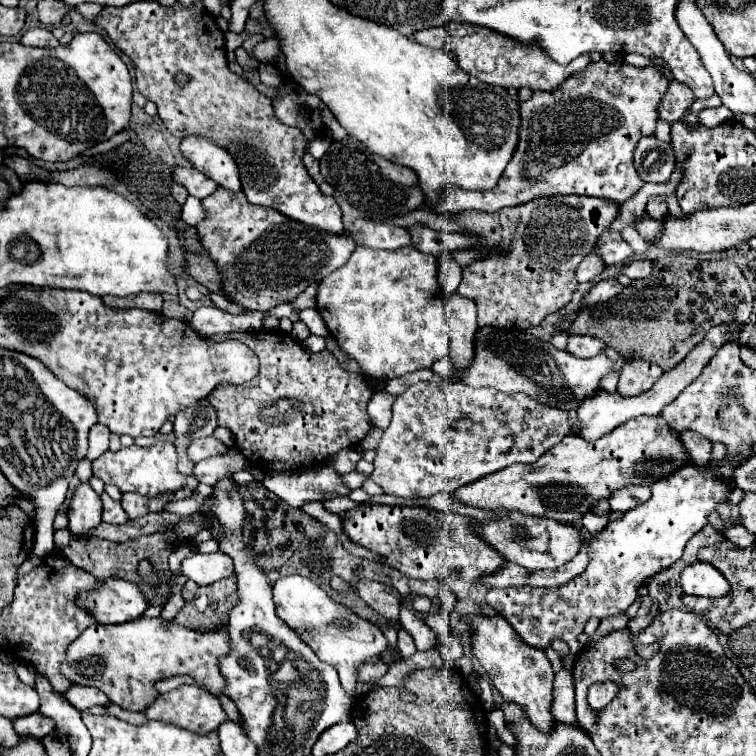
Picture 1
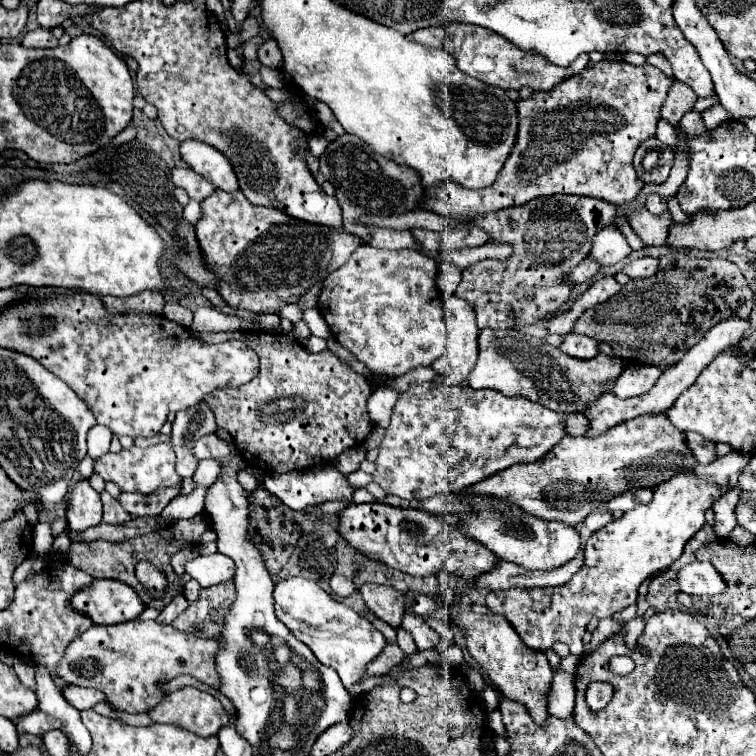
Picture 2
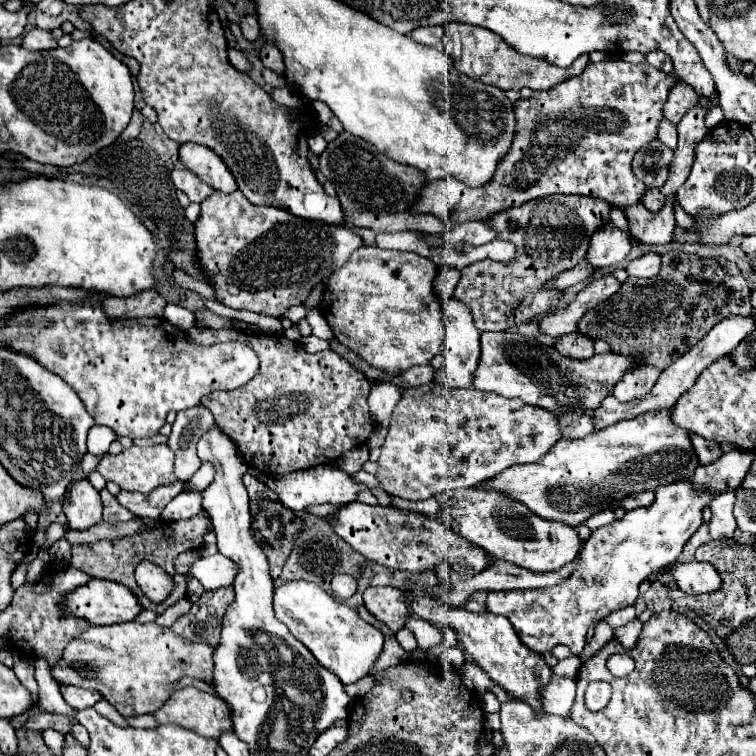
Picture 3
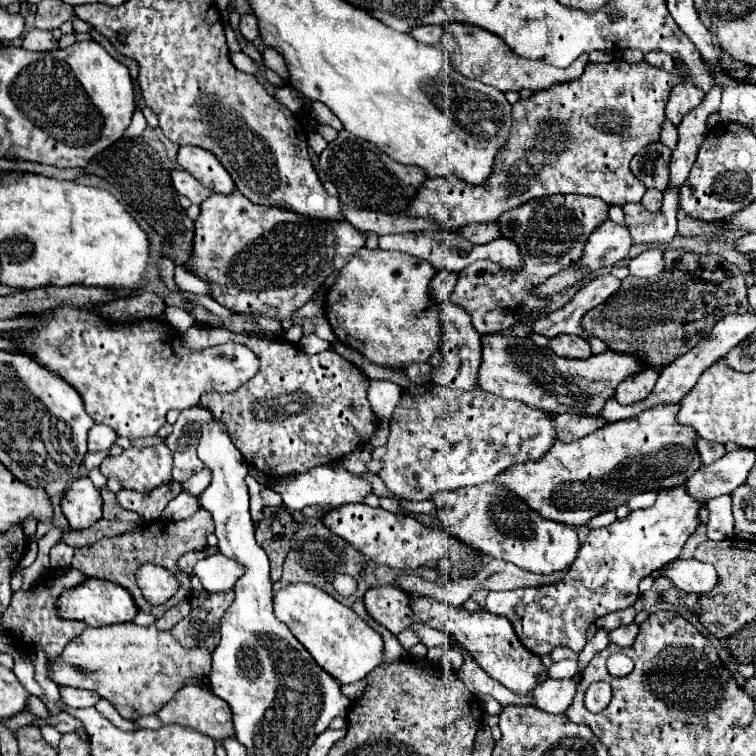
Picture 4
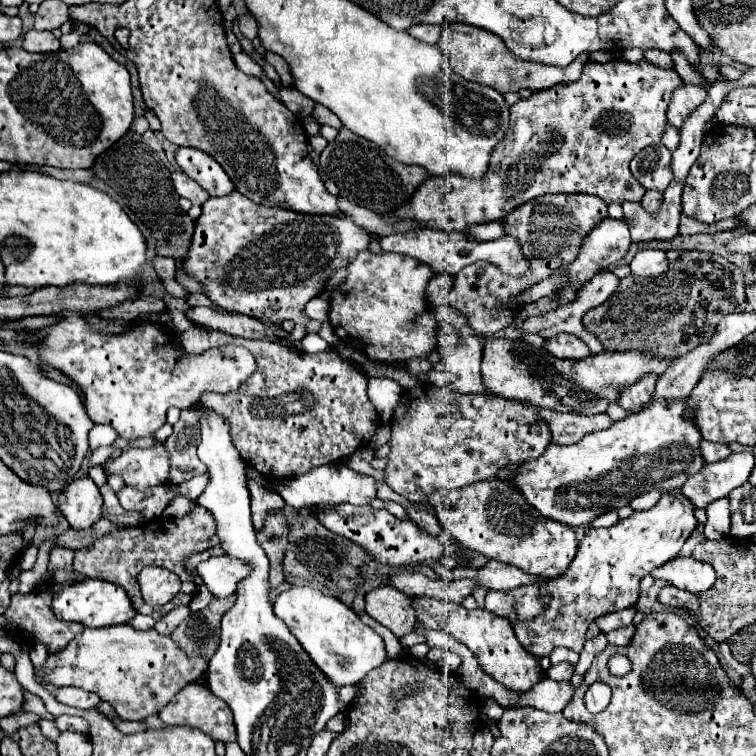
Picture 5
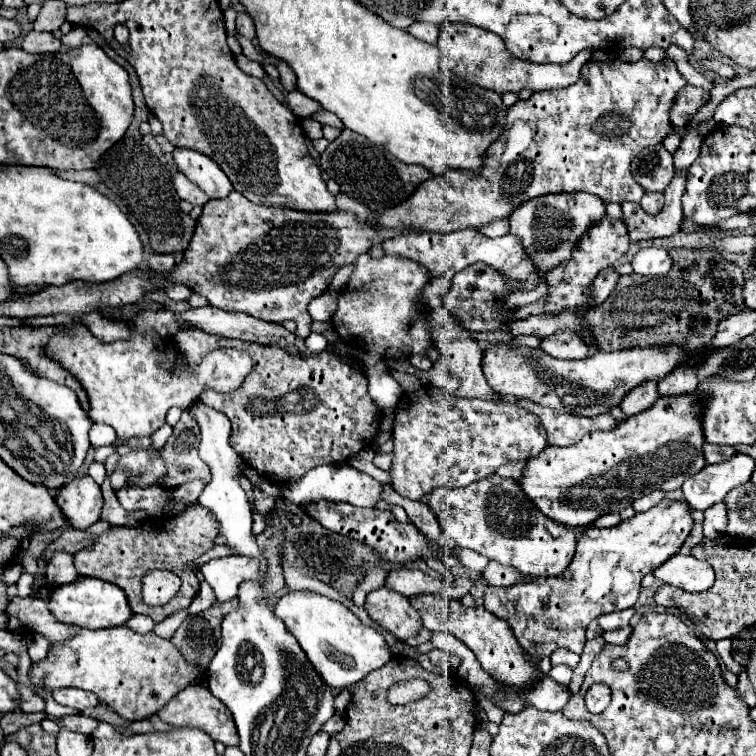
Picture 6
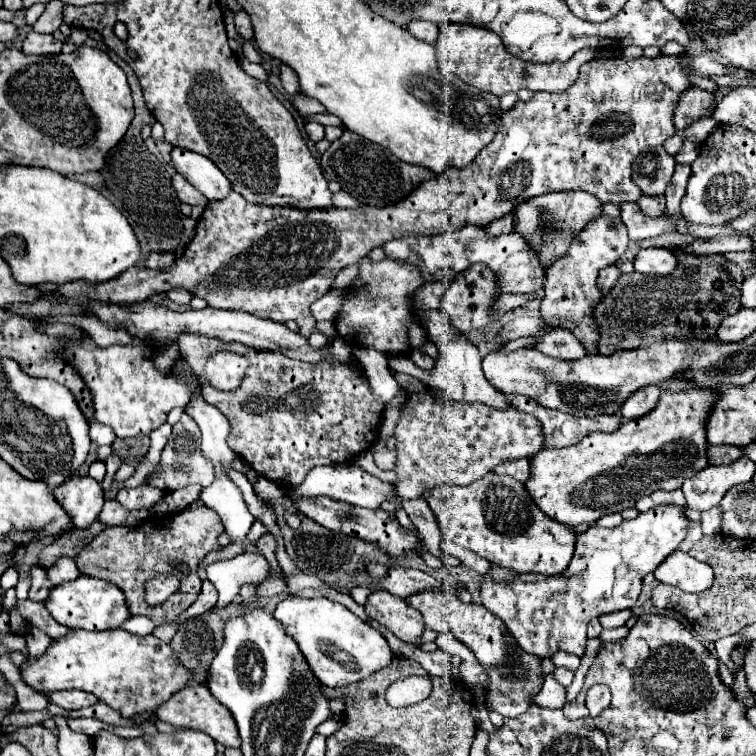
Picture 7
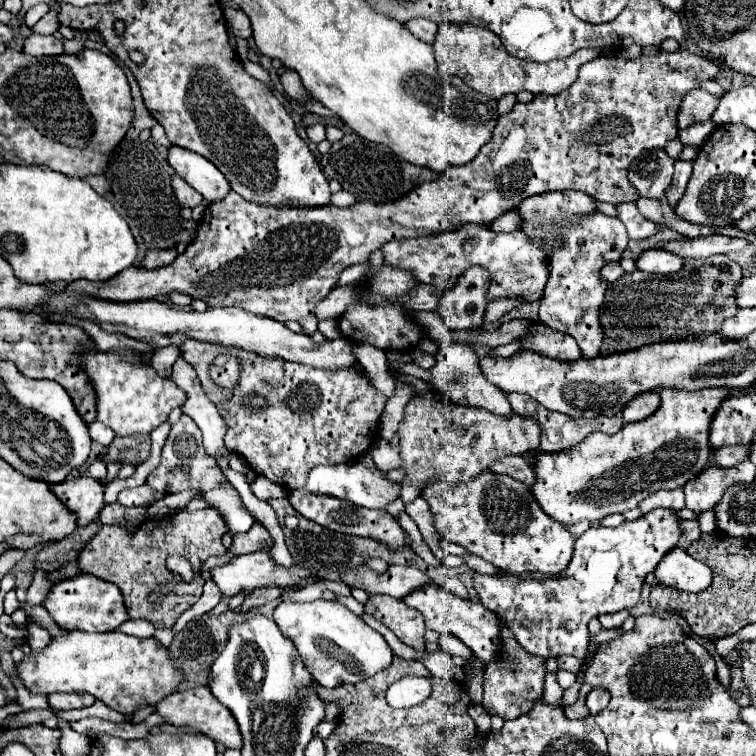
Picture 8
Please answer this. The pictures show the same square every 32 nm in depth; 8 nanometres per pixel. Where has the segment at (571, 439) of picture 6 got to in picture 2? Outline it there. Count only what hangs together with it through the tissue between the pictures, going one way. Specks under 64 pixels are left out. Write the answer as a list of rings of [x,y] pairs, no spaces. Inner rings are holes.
[[[566,414],[566,434],[568,436],[586,436],[588,420],[582,414]]]

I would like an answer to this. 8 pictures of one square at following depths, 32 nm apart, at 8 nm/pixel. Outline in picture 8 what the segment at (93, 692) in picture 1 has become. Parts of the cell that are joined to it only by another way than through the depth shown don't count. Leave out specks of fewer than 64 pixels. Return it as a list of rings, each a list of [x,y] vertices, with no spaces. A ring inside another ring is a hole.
[[[50,694],[48,696],[48,708],[50,710],[70,710],[70,708],[86,708],[96,702],[90,694]]]

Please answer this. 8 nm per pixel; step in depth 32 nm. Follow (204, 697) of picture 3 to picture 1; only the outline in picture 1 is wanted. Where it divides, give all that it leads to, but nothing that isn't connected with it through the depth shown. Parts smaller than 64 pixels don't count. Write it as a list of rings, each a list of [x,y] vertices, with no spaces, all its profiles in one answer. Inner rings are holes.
[[[180,686],[178,690],[160,694],[158,700],[146,710],[146,716],[196,734],[216,732],[218,726],[228,720],[218,698],[198,686]]]

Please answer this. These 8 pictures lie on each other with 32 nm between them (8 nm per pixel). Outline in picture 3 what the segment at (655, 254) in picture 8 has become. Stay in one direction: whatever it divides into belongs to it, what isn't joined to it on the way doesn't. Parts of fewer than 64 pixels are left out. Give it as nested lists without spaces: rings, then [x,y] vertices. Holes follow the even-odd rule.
[[[648,252],[630,262],[630,276],[636,278],[654,278],[660,272],[660,254]]]

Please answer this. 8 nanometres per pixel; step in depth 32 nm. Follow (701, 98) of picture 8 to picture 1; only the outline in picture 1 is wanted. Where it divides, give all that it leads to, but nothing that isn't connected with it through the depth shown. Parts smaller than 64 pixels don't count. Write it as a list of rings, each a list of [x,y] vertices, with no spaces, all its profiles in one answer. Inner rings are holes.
[[[672,80],[670,86],[668,86],[668,92],[666,92],[666,96],[664,96],[664,100],[660,102],[660,108],[658,108],[660,118],[670,122],[670,124],[676,122],[676,120],[682,120],[684,114],[690,110],[694,100],[696,100],[696,96],[686,84]]]

